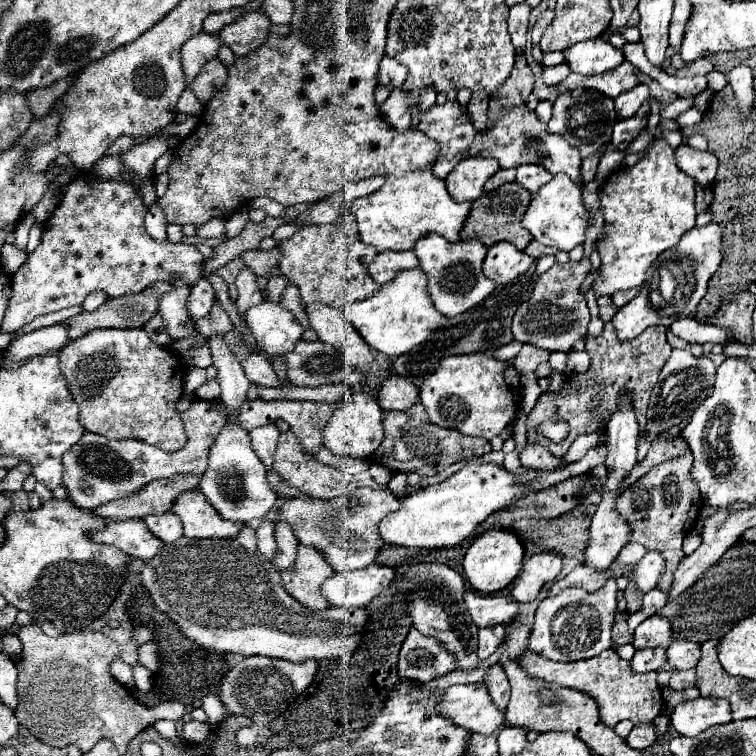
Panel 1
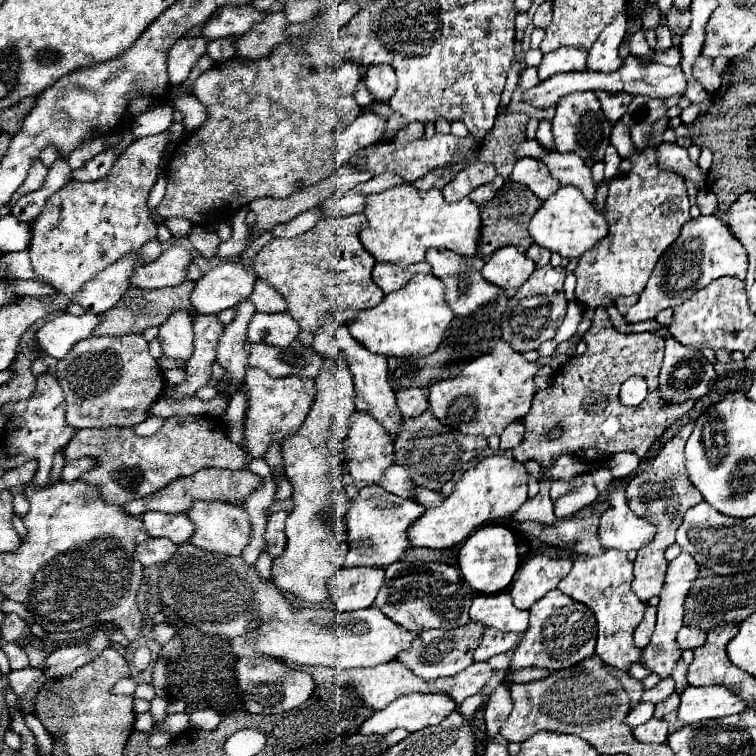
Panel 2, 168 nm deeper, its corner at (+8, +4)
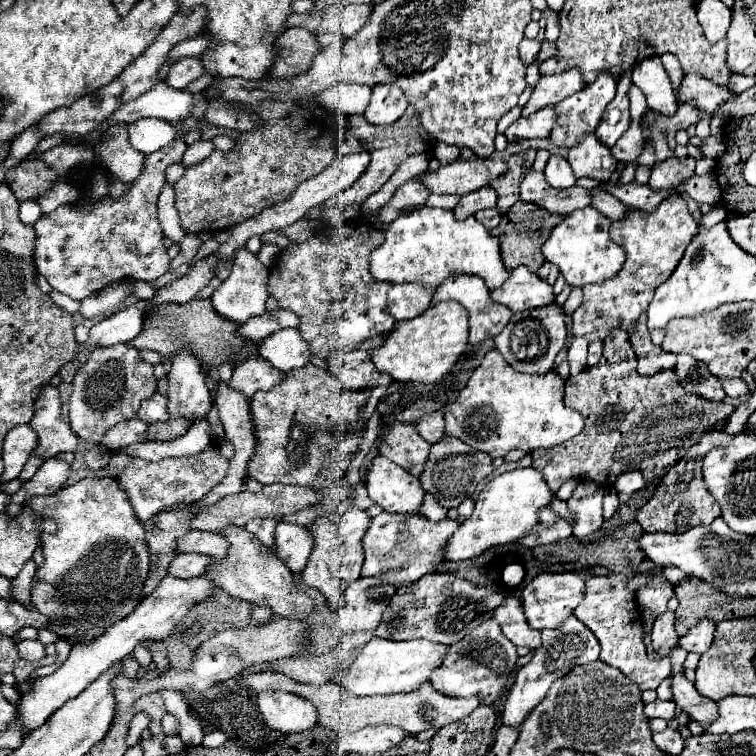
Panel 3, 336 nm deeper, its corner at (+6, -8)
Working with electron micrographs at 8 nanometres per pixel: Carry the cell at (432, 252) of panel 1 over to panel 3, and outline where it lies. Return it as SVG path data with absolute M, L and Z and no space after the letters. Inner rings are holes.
M456 274L456 276L450 276L448 280L444 280L438 286L438 290L436 290L436 294L434 294L432 300L434 302L440 302L440 300L456 300L456 302L460 302L466 308L468 322L470 322L470 338L468 338L470 344L480 344L482 340L486 340L490 336L496 336L498 332L502 332L502 328L508 324L508 320L512 316L510 308L506 308L506 306L496 304L494 300L490 300L490 292L488 292L486 284L482 284L482 278L470 276L470 274L468 276Z

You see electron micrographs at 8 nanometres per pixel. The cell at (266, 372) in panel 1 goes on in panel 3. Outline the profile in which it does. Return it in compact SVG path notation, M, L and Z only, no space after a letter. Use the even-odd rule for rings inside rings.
M306 364L298 370L290 370L286 378L268 392L256 392L250 402L252 410L252 422L254 422L254 436L256 436L256 446L252 460L248 464L248 476L258 480L260 484L296 484L296 486L318 486L318 484L328 484L328 480L320 478L318 472L326 464L328 456L336 458L340 452L334 452L342 440L344 434L344 408L350 408L350 436L352 436L352 454L358 450L364 438L364 426L360 422L358 406L366 400L366 392L352 392L346 388L340 388L340 380L330 376L324 368L318 368L314 364Z

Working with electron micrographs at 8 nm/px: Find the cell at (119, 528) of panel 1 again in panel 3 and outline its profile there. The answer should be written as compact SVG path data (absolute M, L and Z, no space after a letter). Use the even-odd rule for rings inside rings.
M176 554L168 566L168 574L176 578L196 578L204 574L210 556L204 554Z

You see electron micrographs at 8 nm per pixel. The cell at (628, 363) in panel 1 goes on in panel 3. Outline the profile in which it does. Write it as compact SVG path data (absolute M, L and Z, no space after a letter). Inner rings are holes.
M622 328L608 332L602 360L596 366L568 376L564 404L584 416L584 430L580 436L548 450L538 448L530 452L534 470L546 478L554 494L570 478L596 480L610 488L624 470L640 470L646 480L654 480L666 474L666 470L686 454L690 444L698 442L702 432L708 432L718 420L734 412L732 404L710 402L682 392L674 370L640 376L636 372L636 354Z

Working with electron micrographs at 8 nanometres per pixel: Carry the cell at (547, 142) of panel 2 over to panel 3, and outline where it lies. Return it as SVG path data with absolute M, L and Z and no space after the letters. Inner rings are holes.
M558 154L550 156L550 160L546 162L546 168L544 168L544 174L546 174L546 180L554 188L570 188L576 182L576 176L574 176L568 160Z

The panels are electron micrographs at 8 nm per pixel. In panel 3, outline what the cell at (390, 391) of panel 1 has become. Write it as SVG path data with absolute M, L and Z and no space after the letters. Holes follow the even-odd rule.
M428 412L416 422L416 430L426 438L430 444L438 442L444 436L444 414L438 412Z

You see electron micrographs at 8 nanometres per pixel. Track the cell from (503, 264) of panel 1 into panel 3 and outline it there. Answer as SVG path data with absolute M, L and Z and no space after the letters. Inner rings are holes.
M518 266L510 272L510 278L496 290L490 292L492 300L508 306L512 312L524 312L550 304L556 298L550 284L546 284L536 272L530 272L526 266Z

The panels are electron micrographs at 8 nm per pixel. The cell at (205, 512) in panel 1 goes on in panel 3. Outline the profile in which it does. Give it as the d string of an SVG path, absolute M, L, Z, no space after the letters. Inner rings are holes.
M228 524L220 532L228 540L228 554L224 558L212 558L212 562L206 568L206 576L222 590L226 590L230 596L254 602L254 604L266 604L272 608L274 614L284 618L304 618L310 614L314 602L304 596L304 592L296 590L296 584L292 580L292 572L282 564L282 560L262 542L254 538L254 534L246 532L246 528Z

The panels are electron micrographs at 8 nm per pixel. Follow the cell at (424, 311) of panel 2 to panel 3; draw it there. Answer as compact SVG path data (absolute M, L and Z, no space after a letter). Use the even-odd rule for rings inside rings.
M436 302L428 306L420 316L410 320L400 320L388 332L382 346L368 350L370 360L380 372L390 374L400 382L436 382L448 374L458 356L468 344L468 320L466 310L458 302Z

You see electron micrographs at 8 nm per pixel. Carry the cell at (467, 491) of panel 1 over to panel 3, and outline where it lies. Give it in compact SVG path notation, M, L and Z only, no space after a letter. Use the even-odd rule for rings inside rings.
M518 468L502 472L492 478L484 490L474 498L474 512L470 518L460 520L458 530L450 536L444 546L444 560L466 560L486 552L498 544L516 542L520 536L528 534L530 528L538 522L538 508L548 502L548 492L544 478L534 468Z

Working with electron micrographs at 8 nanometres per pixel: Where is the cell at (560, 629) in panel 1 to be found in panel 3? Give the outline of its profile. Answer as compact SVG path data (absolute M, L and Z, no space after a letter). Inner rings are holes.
M570 616L570 620L564 620L558 628L542 630L542 646L536 648L530 662L524 664L522 668L518 668L518 672L516 672L514 686L510 688L508 698L504 702L502 722L520 728L520 724L522 724L524 716L530 712L530 708L534 708L536 704L540 704L540 700L544 700L552 682L566 676L578 664L588 664L588 662L598 660L598 654L600 654L600 644L598 644L596 636L576 616Z

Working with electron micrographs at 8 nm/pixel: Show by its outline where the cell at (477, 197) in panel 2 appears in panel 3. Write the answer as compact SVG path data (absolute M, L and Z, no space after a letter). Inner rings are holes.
M494 206L494 208L488 208L488 210L480 210L480 212L476 212L474 218L476 218L478 222L482 222L482 224L490 230L490 228L494 228L494 226L500 222L502 214L500 214L500 210Z

